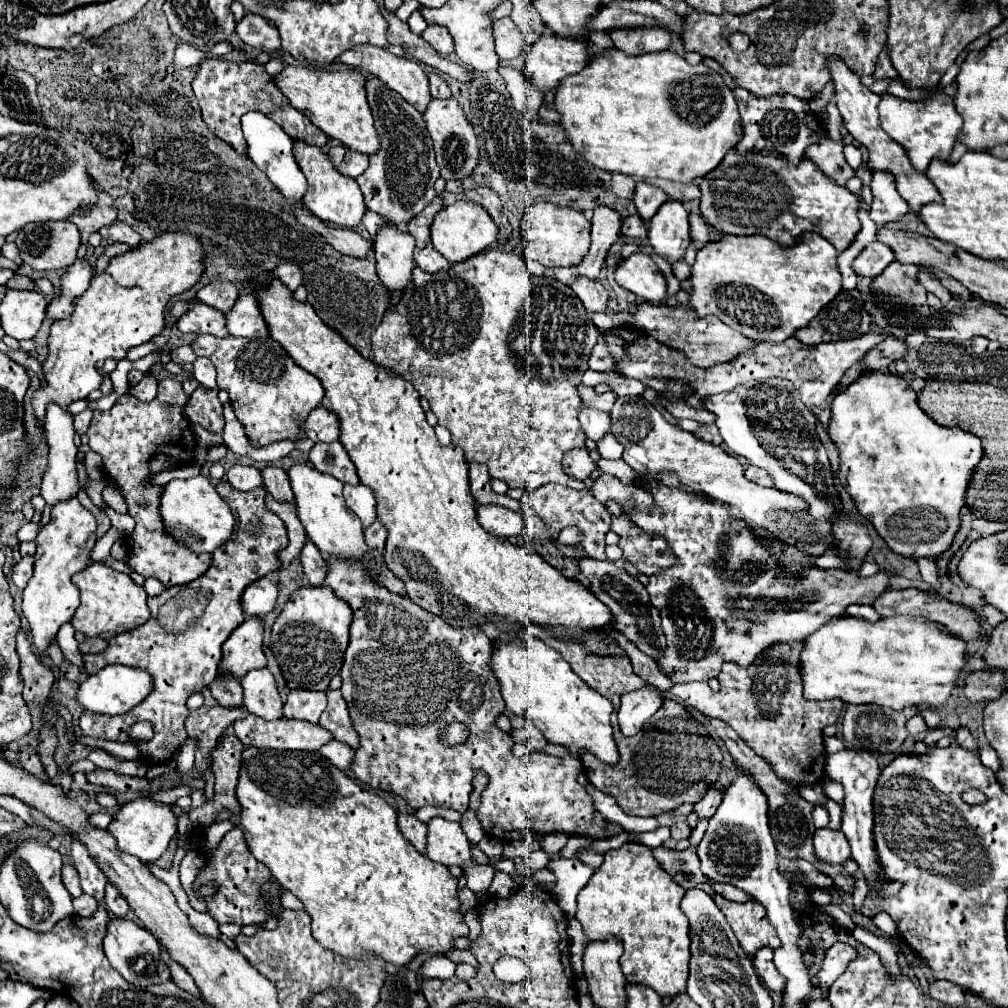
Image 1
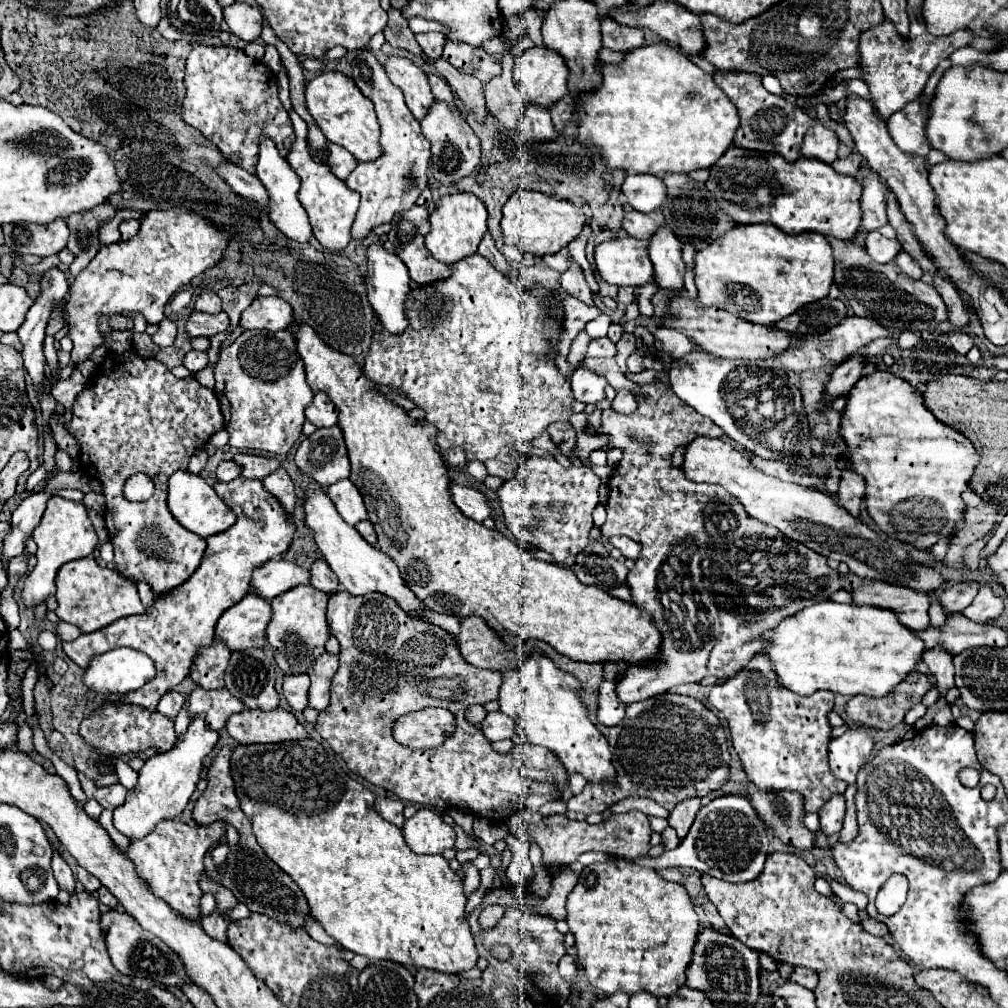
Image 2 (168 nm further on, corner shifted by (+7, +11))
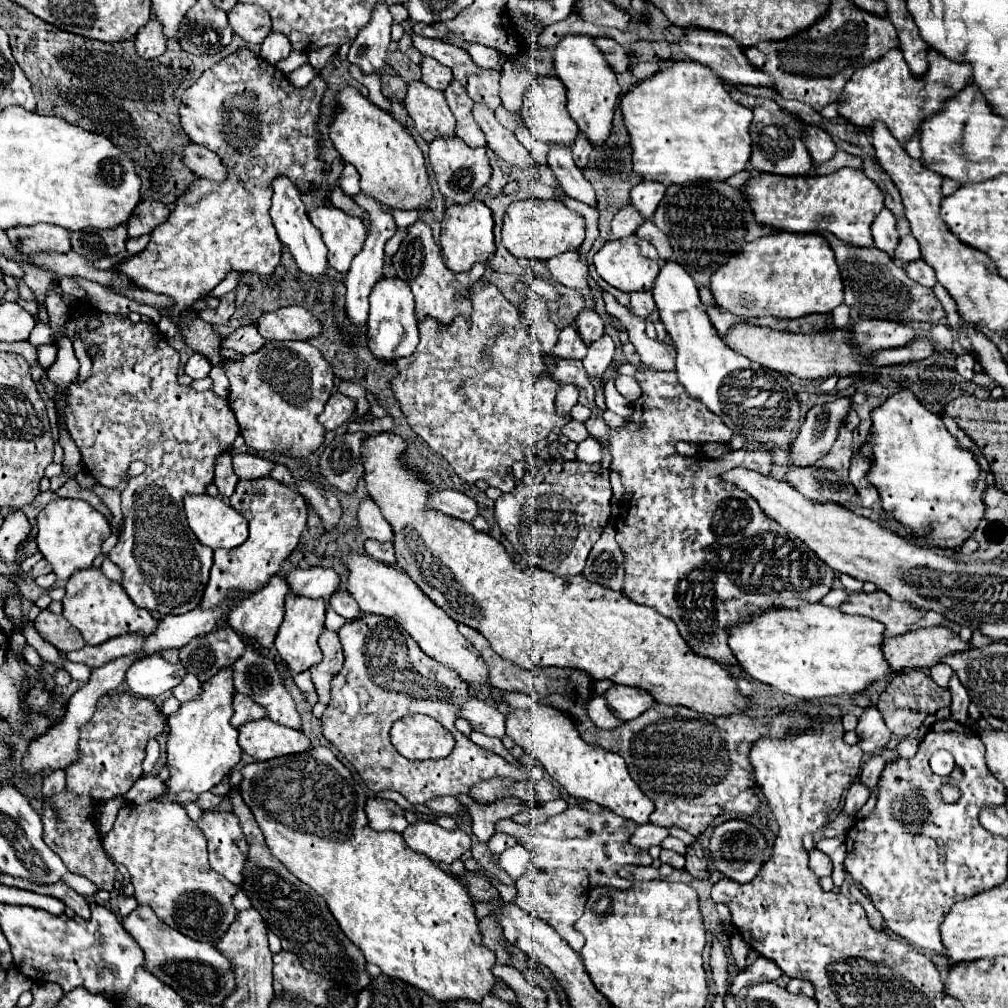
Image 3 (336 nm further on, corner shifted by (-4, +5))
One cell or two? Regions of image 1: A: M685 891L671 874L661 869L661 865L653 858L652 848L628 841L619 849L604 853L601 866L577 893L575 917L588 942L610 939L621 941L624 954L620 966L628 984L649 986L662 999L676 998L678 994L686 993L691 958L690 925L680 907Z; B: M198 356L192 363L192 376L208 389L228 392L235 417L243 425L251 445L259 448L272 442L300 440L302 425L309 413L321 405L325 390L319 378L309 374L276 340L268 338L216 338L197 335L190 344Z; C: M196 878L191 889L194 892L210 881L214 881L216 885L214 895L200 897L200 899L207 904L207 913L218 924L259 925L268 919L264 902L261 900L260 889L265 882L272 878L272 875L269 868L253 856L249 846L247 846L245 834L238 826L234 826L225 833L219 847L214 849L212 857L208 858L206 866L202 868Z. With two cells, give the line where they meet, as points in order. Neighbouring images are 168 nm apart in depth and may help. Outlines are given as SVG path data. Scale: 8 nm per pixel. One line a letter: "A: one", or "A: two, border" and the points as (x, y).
A: one
B: two, border (198, 357), (206, 357), (212, 363), (215, 368), (217, 387)
C: one

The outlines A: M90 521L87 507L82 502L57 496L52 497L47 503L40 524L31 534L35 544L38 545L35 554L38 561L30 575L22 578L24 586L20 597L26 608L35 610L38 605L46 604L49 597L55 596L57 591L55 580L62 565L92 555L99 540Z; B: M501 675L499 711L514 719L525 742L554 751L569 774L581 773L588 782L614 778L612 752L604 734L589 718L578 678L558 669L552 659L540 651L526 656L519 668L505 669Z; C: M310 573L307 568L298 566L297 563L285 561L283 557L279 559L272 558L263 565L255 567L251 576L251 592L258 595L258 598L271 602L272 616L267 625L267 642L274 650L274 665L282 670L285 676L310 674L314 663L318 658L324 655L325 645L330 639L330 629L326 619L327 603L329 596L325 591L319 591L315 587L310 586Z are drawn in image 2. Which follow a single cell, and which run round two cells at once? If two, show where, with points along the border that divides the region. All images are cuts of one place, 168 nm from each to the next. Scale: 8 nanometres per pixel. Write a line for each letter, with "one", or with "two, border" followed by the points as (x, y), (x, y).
A: one
B: one
C: two, border (308, 584), (298, 584), (289, 588), (276, 595), (271, 601)

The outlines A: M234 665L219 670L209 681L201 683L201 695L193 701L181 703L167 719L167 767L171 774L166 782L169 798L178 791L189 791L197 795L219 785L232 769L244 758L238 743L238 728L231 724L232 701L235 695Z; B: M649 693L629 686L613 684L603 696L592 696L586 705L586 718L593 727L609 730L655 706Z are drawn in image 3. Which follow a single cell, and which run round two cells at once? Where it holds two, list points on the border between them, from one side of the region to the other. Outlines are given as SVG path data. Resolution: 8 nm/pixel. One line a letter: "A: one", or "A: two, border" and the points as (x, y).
A: one
B: two, border (604, 695), (605, 704), (609, 710), (618, 719), (623, 721)

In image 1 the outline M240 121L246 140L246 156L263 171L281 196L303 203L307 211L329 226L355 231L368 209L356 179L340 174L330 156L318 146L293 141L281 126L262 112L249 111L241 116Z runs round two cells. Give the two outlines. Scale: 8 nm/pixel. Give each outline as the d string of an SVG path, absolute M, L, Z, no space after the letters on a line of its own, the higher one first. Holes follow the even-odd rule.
M249 111L241 116L240 121L246 140L246 156L254 162L254 166L263 171L271 184L281 193L281 196L295 203L302 203L303 196L308 190L308 182L295 161L292 152L293 139L289 138L281 126L262 112Z
M294 141L292 152L295 161L308 182L308 190L303 196L302 203L307 211L311 212L318 220L329 224L355 231L361 224L363 215L368 208L364 202L356 179L348 178L338 172L328 154L323 153L318 146L308 145L306 142Z

